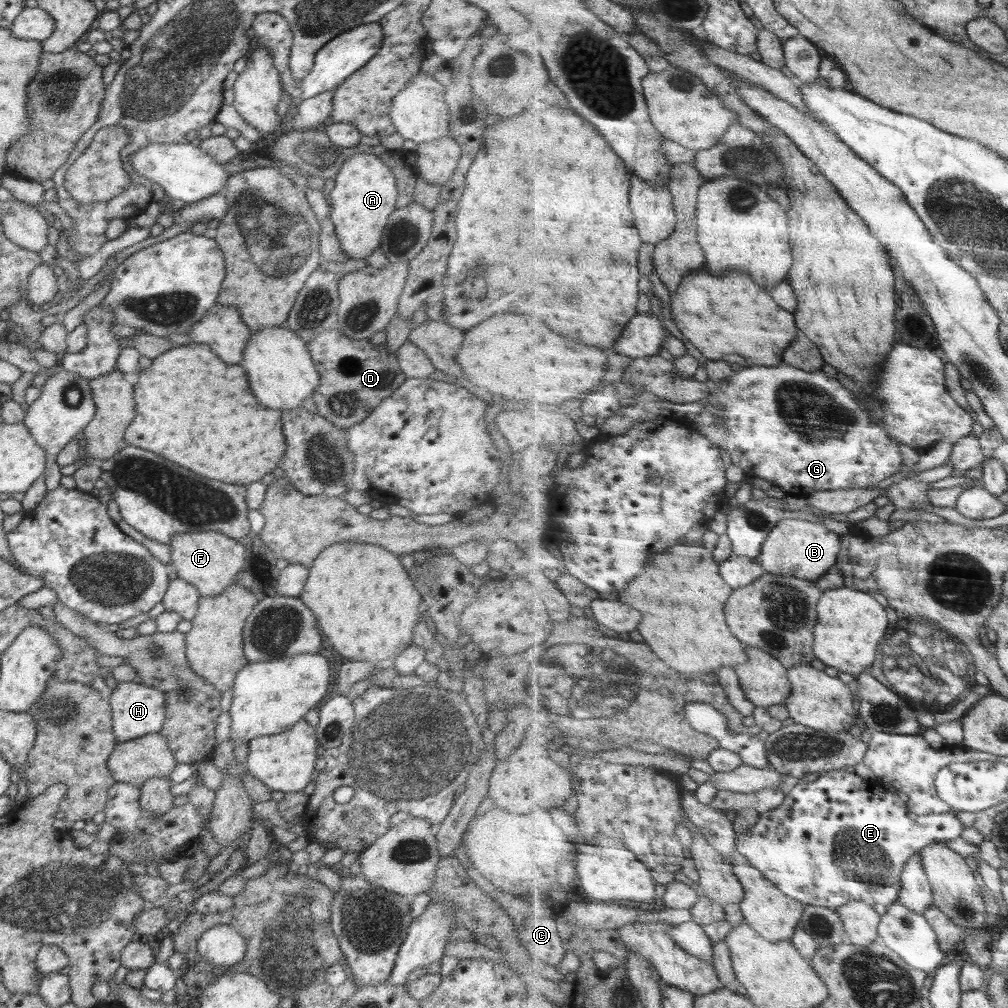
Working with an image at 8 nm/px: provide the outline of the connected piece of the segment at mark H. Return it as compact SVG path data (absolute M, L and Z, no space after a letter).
M122 682L116 684L114 690L107 690L107 697L111 706L113 733L116 742L126 742L139 736L159 733L165 719L166 703L164 692L141 683Z

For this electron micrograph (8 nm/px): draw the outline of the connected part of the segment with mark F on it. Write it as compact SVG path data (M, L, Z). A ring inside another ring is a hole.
M218 531L183 532L172 536L169 545L170 563L176 568L178 578L193 584L204 597L219 595L248 566L246 545Z

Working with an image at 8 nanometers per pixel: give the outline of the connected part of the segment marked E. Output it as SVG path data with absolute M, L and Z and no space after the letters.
M842 769L824 773L813 782L799 782L781 807L761 815L753 831L738 834L737 847L756 868L779 885L780 890L807 906L827 906L836 911L851 900L859 900L890 908L899 900L904 869L911 858L927 846L960 838L966 827L956 812L922 816L912 812L909 803L898 793Z

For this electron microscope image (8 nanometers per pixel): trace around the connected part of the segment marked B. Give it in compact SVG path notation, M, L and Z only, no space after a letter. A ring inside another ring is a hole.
M788 519L782 522L771 532L763 548L763 554L758 557L767 572L776 575L792 575L806 580L817 581L831 571L839 562L843 551L841 534L830 530L824 522L810 522L801 519Z

